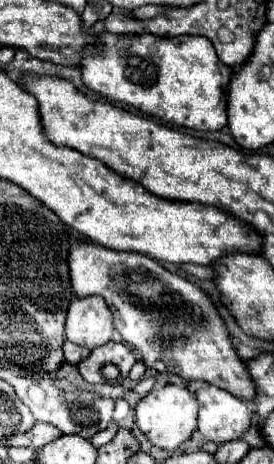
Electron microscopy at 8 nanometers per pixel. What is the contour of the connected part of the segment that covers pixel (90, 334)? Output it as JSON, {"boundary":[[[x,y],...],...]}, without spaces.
{"boundary":[[[74,298],[66,314],[66,338],[78,346],[94,350],[112,340],[114,322],[104,298]]]}

